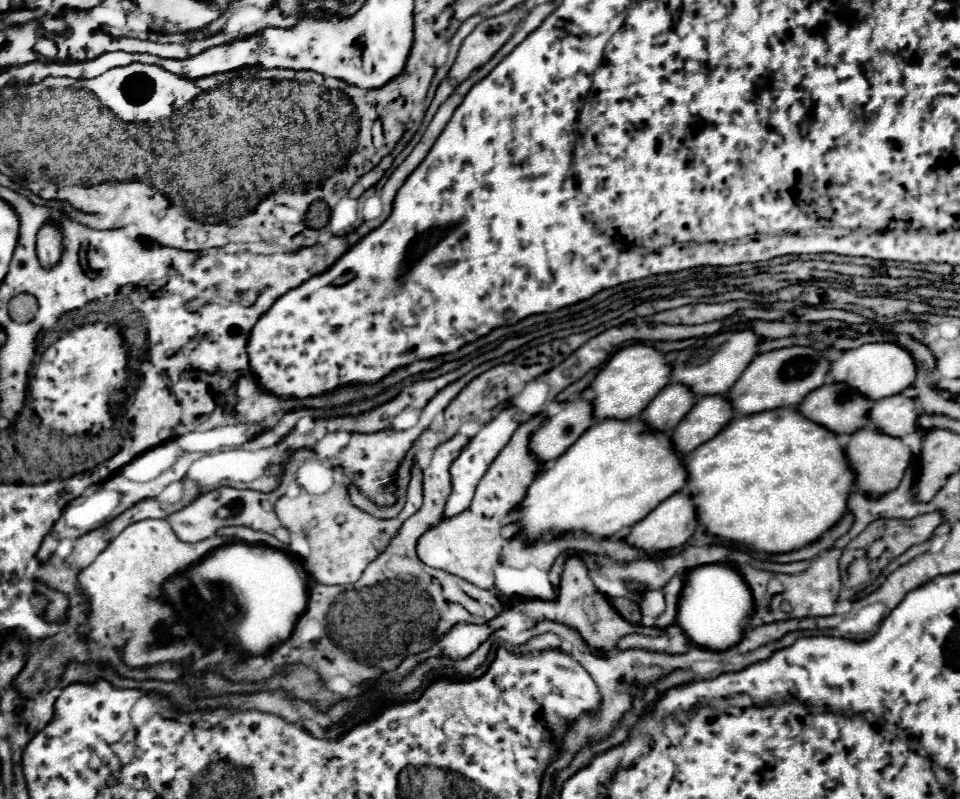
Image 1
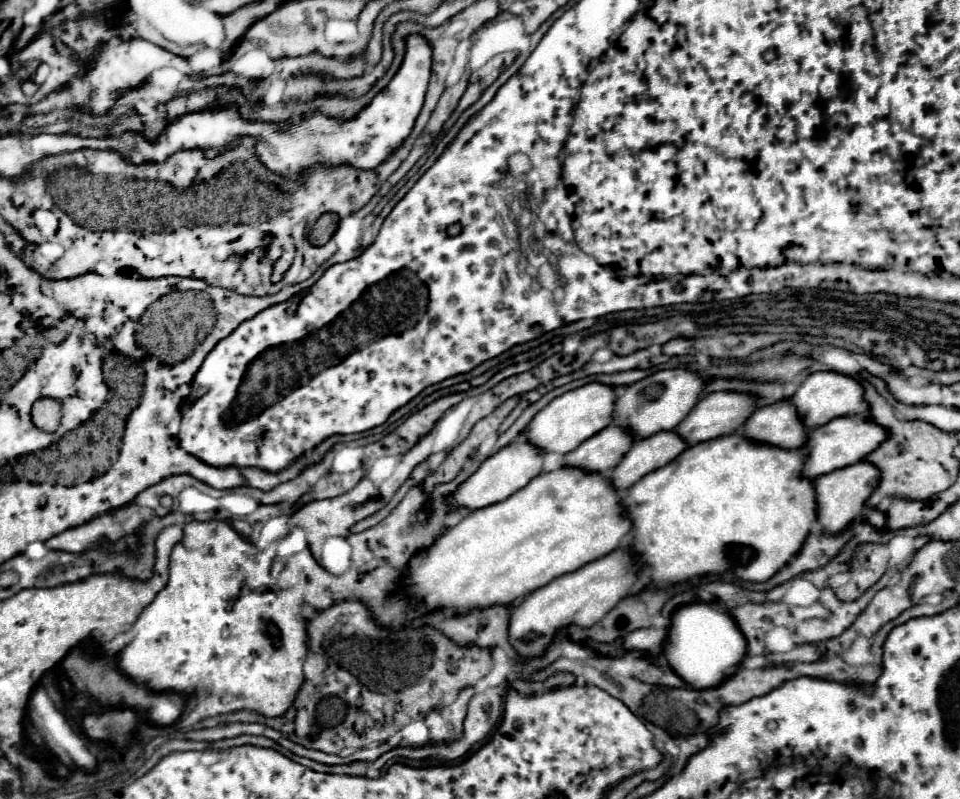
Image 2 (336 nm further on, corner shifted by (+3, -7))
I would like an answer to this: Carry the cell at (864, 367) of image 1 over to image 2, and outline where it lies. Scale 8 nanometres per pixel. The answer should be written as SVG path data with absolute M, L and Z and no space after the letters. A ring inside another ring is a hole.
M817 371L817 373L811 373L801 383L801 387L793 395L793 403L795 403L803 423L809 429L815 429L815 427L827 425L829 421L833 421L837 417L865 413L865 389L857 379L853 379L849 375L841 375L835 371Z

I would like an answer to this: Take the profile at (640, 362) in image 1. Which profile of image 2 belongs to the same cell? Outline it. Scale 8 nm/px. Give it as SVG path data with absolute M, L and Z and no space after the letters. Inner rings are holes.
M587 383L583 387L563 393L561 397L555 397L543 411L539 411L533 417L525 433L529 441L543 449L545 453L551 451L569 453L613 421L613 401L615 401L613 387L603 383Z

